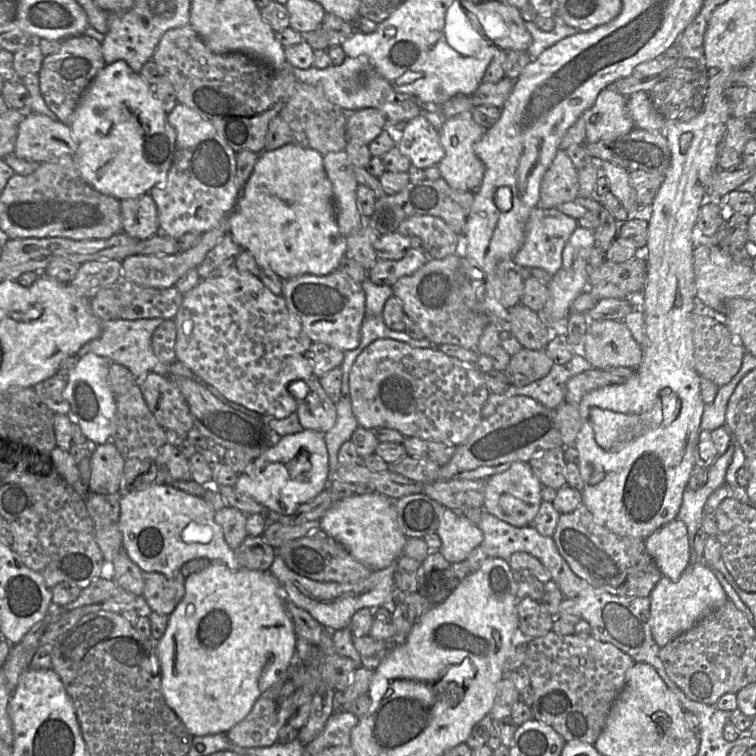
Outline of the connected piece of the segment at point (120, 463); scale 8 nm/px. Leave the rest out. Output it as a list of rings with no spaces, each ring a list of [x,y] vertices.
[[[111,441],[97,445],[91,455],[89,492],[122,493],[124,462],[125,458]]]

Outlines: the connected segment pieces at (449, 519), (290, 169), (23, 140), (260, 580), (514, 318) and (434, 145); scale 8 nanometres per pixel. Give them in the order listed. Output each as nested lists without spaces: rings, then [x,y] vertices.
[[[449,508],[444,509],[436,532],[442,542],[439,551],[451,564],[465,561],[484,538],[479,526]]]
[[[294,143],[259,154],[252,174],[228,216],[228,224],[230,235],[242,251],[250,252],[260,268],[271,269],[282,280],[303,274],[324,276],[336,271],[347,247],[347,237],[340,233],[337,225],[332,184],[324,169],[323,155]]]
[[[27,111],[19,124],[13,153],[36,163],[68,154],[74,156],[77,143],[67,124],[44,114]]]
[[[211,562],[208,568],[202,572],[194,573],[186,579],[185,595],[169,616],[164,635],[154,643],[157,657],[160,659],[161,687],[165,700],[192,736],[227,733],[249,714],[262,693],[285,674],[296,648],[295,627],[292,619],[287,614],[285,604],[284,590],[269,570],[257,571],[246,568],[231,570],[221,562]]]
[[[522,303],[509,310],[509,318],[504,329],[509,329],[524,348],[546,349],[549,343],[548,328],[542,323],[538,313]]]
[[[422,116],[405,123],[396,147],[402,155],[410,159],[413,166],[423,170],[438,165],[445,155],[439,131]]]

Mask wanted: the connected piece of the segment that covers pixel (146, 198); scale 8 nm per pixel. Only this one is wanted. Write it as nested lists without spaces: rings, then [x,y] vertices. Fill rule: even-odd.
[[[149,193],[137,198],[120,200],[122,231],[128,236],[145,240],[157,235],[157,206]]]

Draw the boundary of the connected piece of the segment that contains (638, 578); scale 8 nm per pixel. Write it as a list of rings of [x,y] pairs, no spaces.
[[[583,503],[573,512],[560,515],[556,530],[551,537],[560,555],[579,578],[587,581],[594,588],[612,595],[650,597],[651,592],[662,576],[653,558],[647,552],[643,540],[622,537],[600,526]]]

